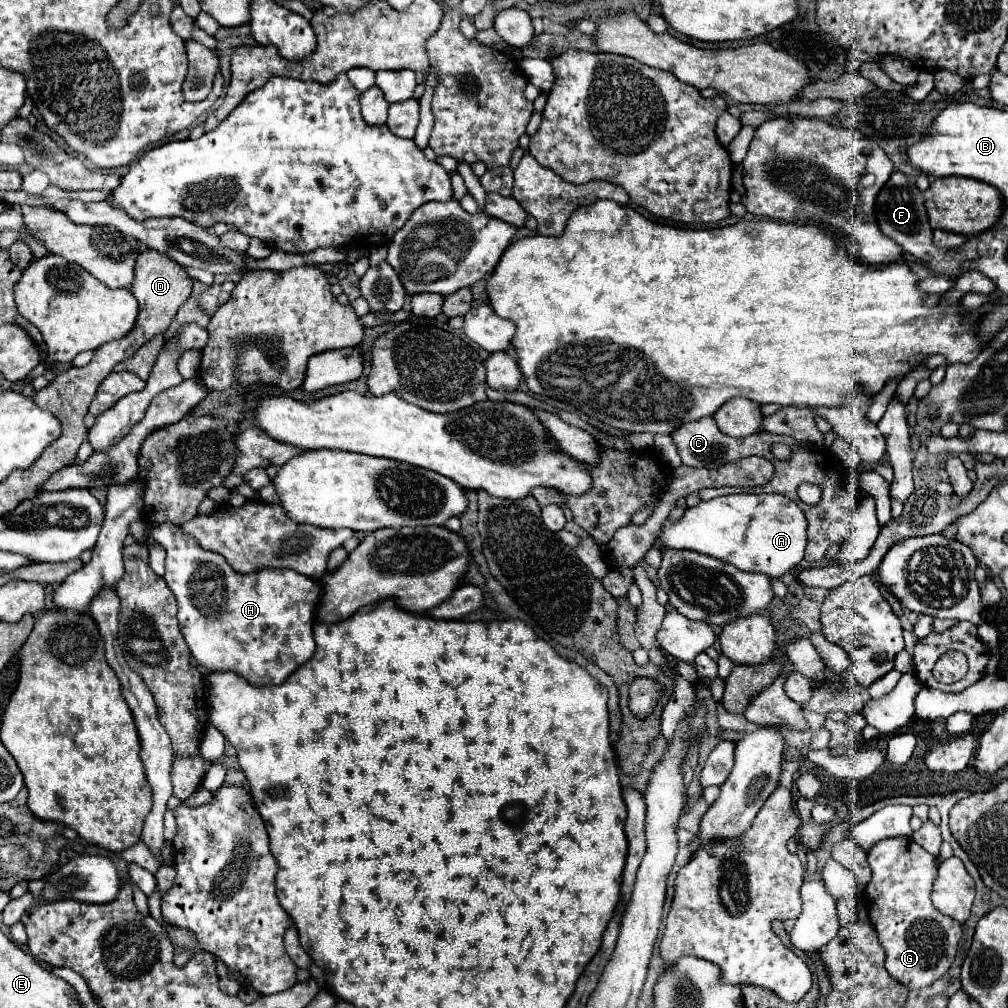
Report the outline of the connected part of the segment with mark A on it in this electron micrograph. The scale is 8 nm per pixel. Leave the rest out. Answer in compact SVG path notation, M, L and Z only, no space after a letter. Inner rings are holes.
M744 493L700 501L696 507L686 509L680 521L666 521L656 547L690 549L732 563L742 571L782 577L804 559L806 541L806 517L792 499L770 493Z

